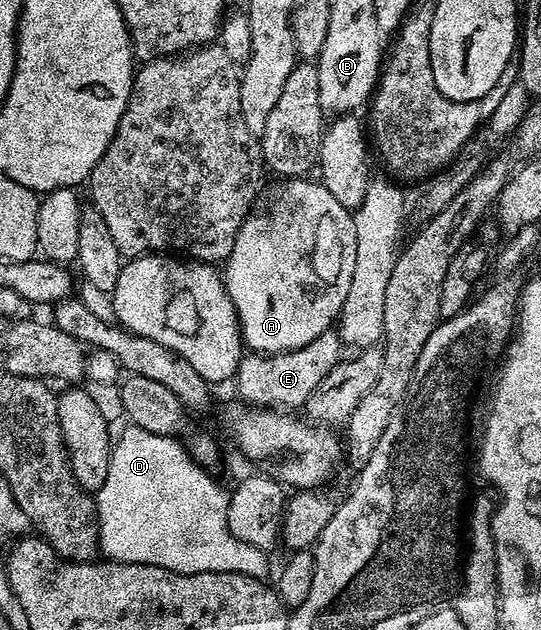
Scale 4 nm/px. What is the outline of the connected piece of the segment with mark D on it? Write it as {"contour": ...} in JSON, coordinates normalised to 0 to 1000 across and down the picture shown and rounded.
{"contour":[[[248,675],[235,678],[207,705],[198,763],[183,781],[179,835],[185,879],[211,894],[287,897],[340,913],[410,906],[488,921],[497,906],[499,883],[471,865],[438,856],[423,843],[425,787],[384,754],[388,749],[377,740],[366,740],[344,716],[344,705],[322,692],[288,692]]]}

